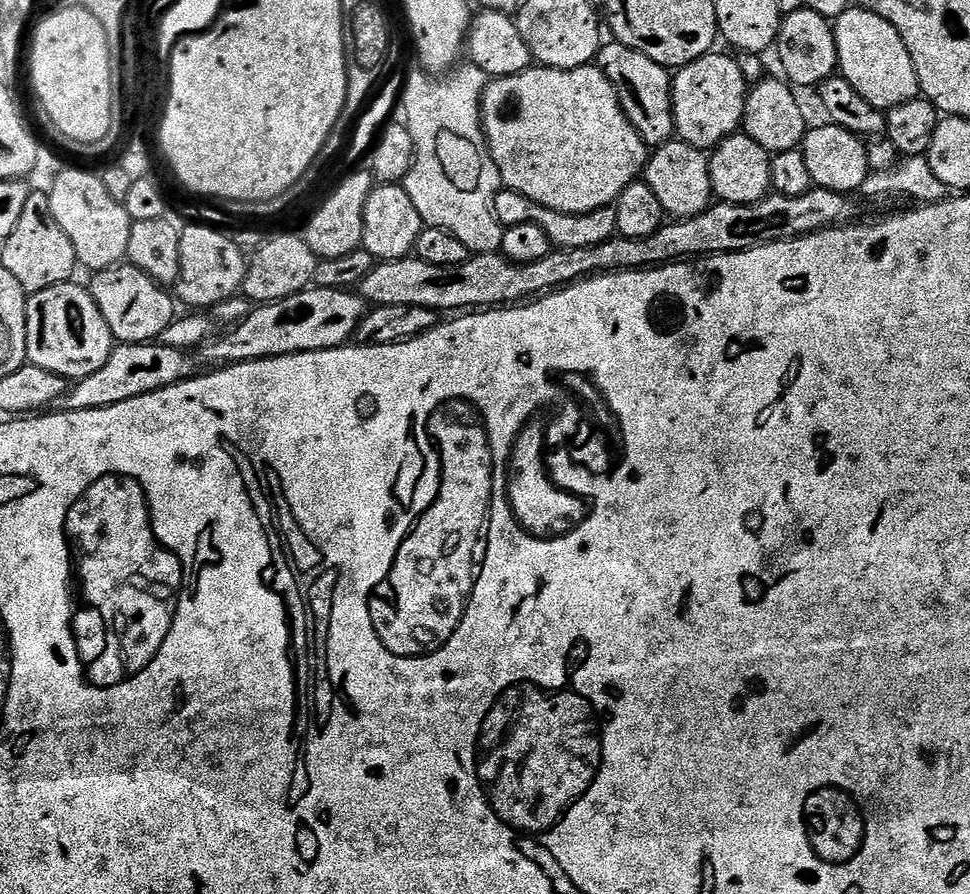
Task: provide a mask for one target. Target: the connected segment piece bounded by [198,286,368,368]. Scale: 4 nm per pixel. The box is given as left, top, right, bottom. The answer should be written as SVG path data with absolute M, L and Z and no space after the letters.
M309 286L298 294L291 295L288 299L279 300L272 304L257 305L252 311L249 311L247 319L245 319L242 323L235 325L230 331L227 331L230 333L228 333L226 336L220 339L219 337L217 337L216 339L209 341L207 344L201 347L198 350L198 360L200 356L201 362L204 364L208 364L204 366L214 368L217 366L227 366L230 364L243 364L246 361L252 360L264 360L276 356L289 356L290 353L296 352L318 352L322 349L343 347L355 335L358 322L360 322L362 317L365 316L367 309L367 301L364 300L364 298L360 296L359 293L345 289L330 290L328 287Z

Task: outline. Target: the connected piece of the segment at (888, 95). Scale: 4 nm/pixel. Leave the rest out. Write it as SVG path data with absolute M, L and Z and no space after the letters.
M850 6L834 21L834 27L840 59L839 75L844 76L870 106L887 110L921 95L918 74L914 62L910 62L910 50L906 50L906 42L902 42L898 30L894 30L886 18L859 6Z

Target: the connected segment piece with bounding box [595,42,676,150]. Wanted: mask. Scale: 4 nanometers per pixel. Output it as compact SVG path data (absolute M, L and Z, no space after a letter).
M605 43L596 55L595 63L614 86L628 121L638 130L649 149L655 150L676 136L676 119L672 113L672 76L654 58L646 58L625 44Z

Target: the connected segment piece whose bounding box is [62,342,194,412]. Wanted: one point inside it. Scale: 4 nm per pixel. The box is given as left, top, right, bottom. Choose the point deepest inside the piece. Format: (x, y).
(133, 369)

